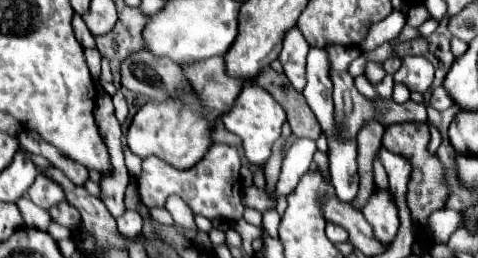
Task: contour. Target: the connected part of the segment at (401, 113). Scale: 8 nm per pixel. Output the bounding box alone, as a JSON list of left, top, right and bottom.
[326,47,426,139]

